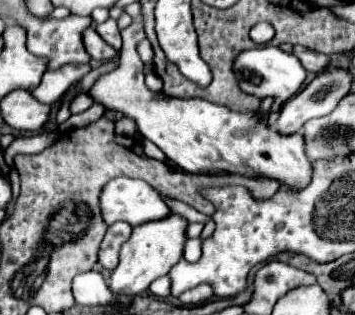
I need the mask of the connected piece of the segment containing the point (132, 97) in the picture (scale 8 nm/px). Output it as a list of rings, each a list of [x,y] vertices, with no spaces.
[[[136,19],[124,29],[124,45],[118,55],[118,67],[100,75],[88,89],[88,95],[106,109],[120,111],[136,119],[138,131],[156,143],[168,161],[176,167],[214,175],[242,175],[242,177],[268,177],[278,181],[290,191],[300,191],[312,179],[312,163],[304,151],[304,135],[284,135],[268,125],[266,113],[236,113],[224,105],[206,99],[176,99],[162,93],[152,93],[144,85],[144,63],[138,57],[138,43],[146,39],[142,19]]]

